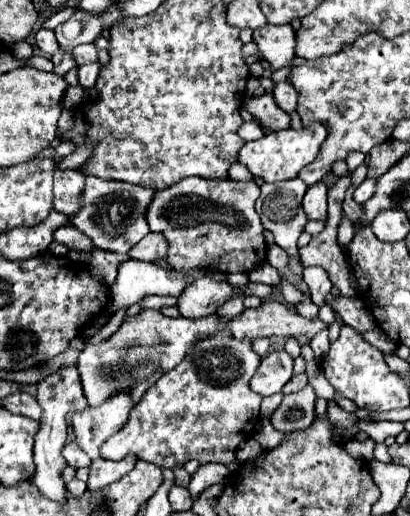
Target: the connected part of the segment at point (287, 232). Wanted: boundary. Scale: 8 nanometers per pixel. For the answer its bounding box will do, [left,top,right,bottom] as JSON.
[256,179,308,263]

